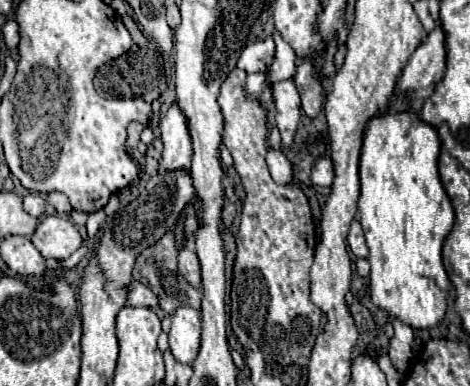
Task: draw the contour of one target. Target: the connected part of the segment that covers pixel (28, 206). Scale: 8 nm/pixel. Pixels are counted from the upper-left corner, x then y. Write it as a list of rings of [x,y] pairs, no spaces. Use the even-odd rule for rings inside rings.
[[[27,193],[23,197],[23,209],[33,217],[41,217],[45,213],[45,199],[39,193]]]

